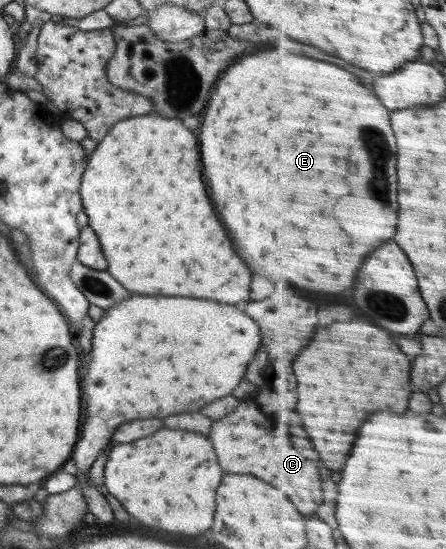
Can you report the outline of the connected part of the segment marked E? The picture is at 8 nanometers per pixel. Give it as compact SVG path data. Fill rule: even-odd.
M253 50L245 53L239 63L228 67L216 81L215 93L209 99L209 105L203 115L199 149L201 149L205 183L209 185L215 209L229 231L233 249L241 255L241 259L249 265L253 273L259 273L261 277L267 277L273 283L293 283L301 289L315 291L315 293L345 293L347 289L355 287L361 265L371 255L369 251L377 251L387 241L391 241L393 235L397 233L399 211L401 211L399 177L397 177L399 147L391 125L391 111L381 103L381 99L369 87L365 87L359 81L357 75L353 75L351 71L339 65L331 65L329 61L293 55L293 53L277 53L277 51L255 53ZM341 157L357 163L357 169L355 165L341 165Z

